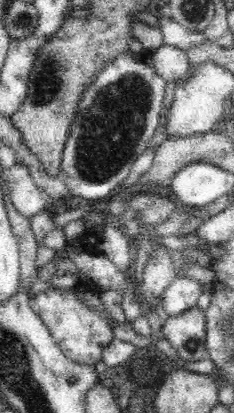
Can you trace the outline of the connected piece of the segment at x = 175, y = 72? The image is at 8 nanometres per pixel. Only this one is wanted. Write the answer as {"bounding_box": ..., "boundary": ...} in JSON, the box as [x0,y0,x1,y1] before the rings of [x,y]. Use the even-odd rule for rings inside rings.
{"bounding_box":[148,44,192,82],"boundary":[[[169,44],[148,53],[148,58],[159,76],[167,82],[181,82],[191,73],[192,66],[186,52]]]}

